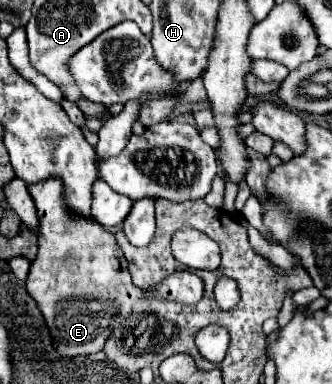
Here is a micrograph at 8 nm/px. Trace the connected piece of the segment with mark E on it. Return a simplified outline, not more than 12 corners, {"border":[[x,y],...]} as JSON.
{"border":[[27,186],[39,252],[27,292],[61,356],[101,352],[109,312],[150,293],[115,234]]}

